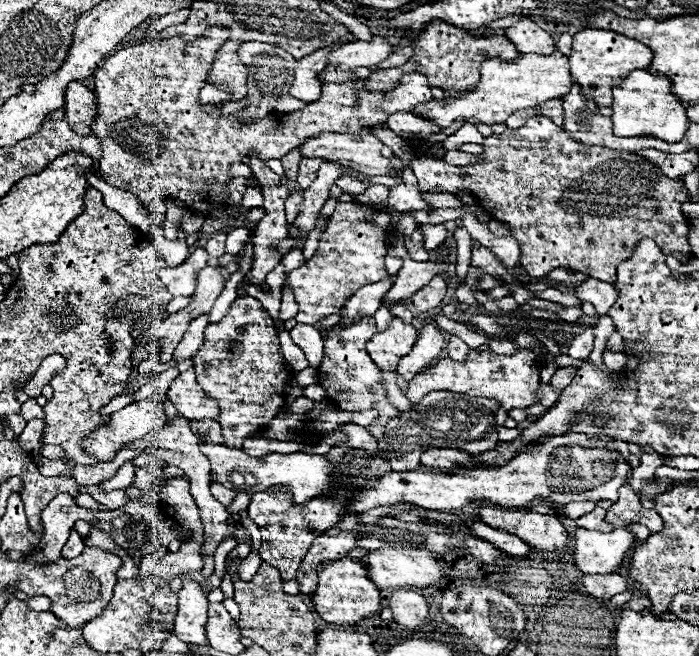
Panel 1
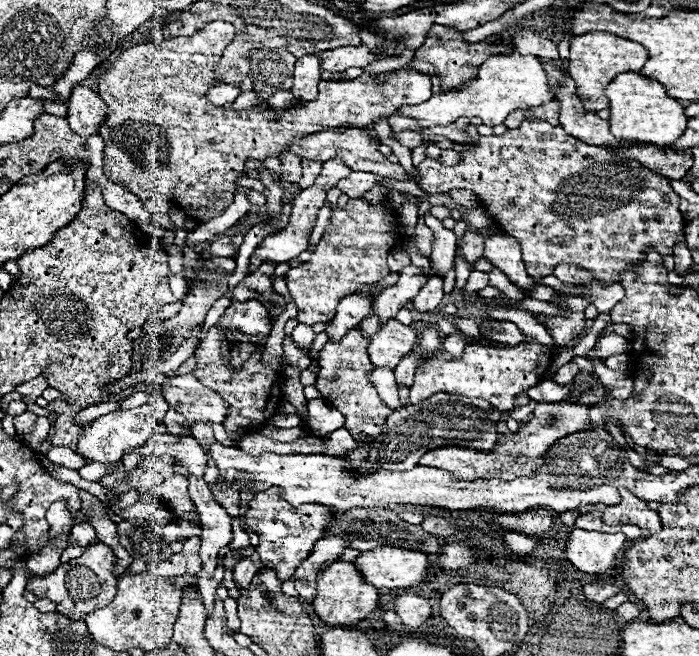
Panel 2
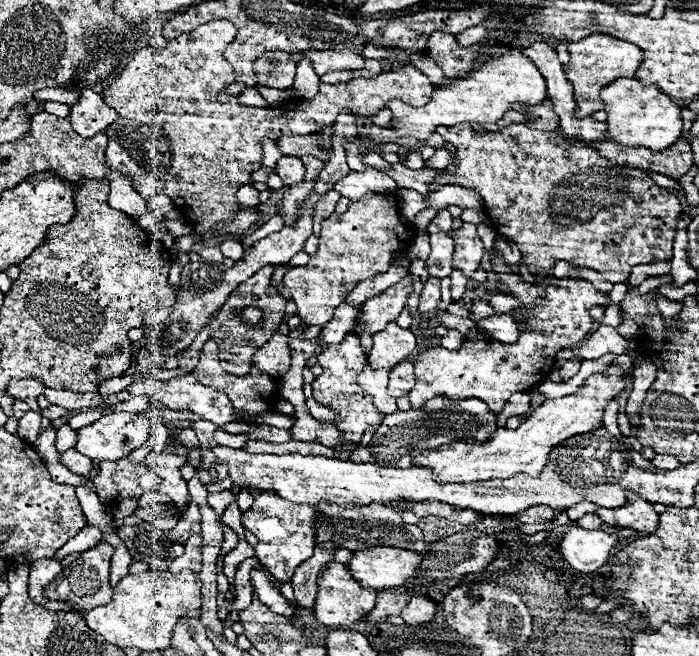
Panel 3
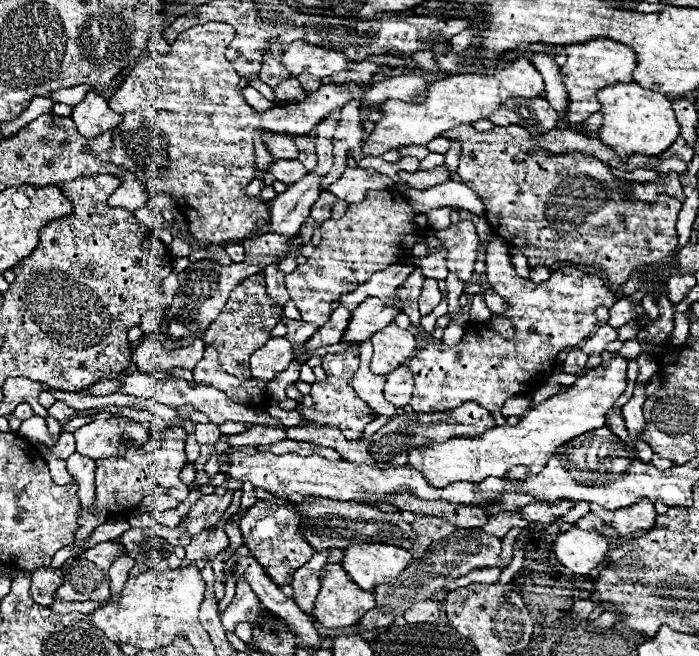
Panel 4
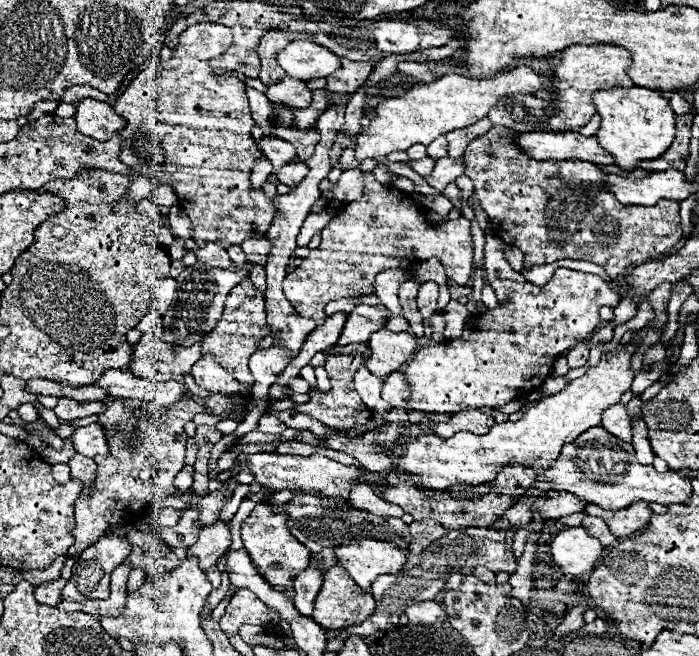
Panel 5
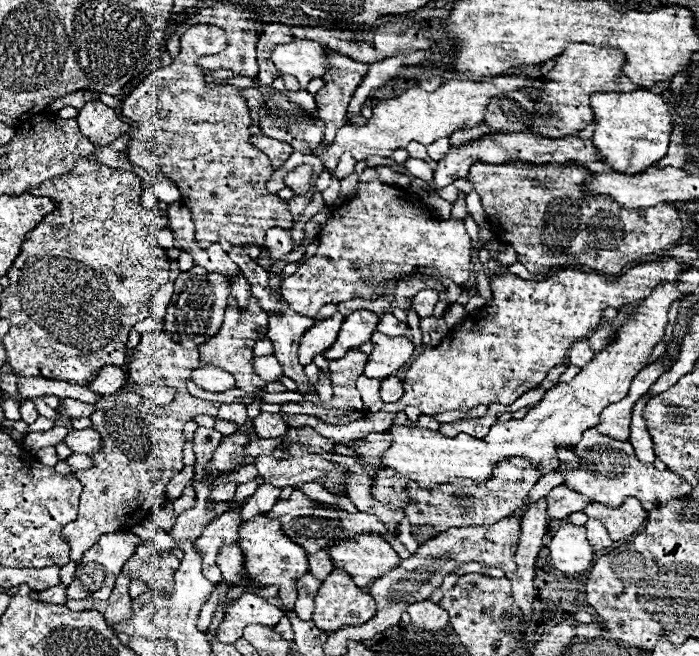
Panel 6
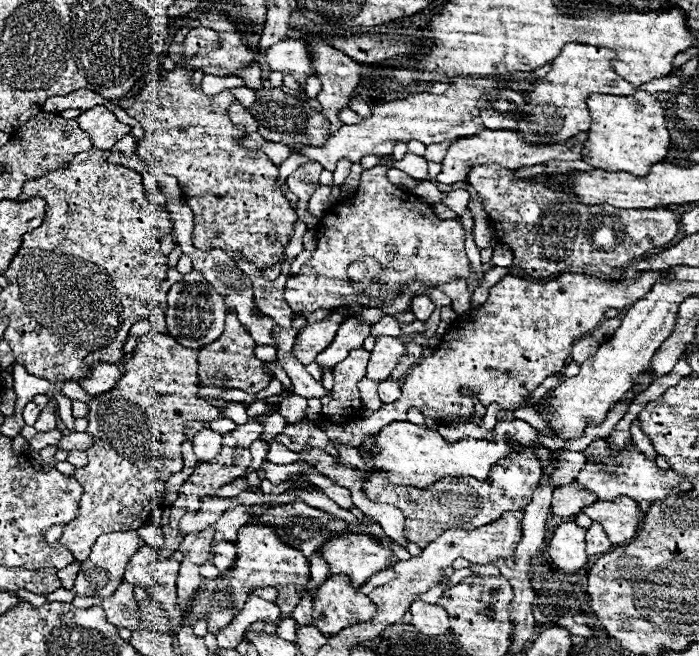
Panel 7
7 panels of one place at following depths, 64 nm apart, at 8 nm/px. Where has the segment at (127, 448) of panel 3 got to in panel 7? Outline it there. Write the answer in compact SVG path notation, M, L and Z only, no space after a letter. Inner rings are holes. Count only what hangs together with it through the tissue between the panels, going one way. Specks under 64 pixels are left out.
M72 432L68 436L62 436L62 440L56 444L56 448L62 450L88 450L92 446L92 436L88 432Z

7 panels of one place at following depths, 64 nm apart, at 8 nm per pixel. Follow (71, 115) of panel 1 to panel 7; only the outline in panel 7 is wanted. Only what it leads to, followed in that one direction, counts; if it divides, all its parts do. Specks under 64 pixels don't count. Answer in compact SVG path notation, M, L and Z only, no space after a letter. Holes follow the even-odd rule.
M94 106L82 112L76 118L76 122L92 138L94 148L100 148L100 150L112 148L124 134L132 130L128 124L118 122L116 116L106 106Z

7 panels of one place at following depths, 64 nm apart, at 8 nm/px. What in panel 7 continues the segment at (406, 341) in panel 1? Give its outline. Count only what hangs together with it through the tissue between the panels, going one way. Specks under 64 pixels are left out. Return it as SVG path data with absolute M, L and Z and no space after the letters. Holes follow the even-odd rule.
M376 336L376 346L370 352L366 378L382 382L390 378L392 370L398 366L398 360L406 354L406 344L400 338L392 336Z

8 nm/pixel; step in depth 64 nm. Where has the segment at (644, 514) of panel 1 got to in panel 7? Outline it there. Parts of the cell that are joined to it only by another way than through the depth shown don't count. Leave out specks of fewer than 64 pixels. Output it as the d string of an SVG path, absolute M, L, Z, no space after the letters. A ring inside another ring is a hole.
M620 496L614 502L594 502L582 512L604 526L612 544L624 544L634 538L638 524L642 522L642 512L638 510L636 500L626 496Z

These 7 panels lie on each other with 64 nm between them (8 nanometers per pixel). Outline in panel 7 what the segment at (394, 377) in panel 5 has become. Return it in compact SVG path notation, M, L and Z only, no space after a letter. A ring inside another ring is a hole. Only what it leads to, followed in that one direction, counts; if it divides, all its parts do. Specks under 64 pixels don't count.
M382 380L382 384L378 386L378 396L384 404L394 402L400 398L400 382L398 380Z

